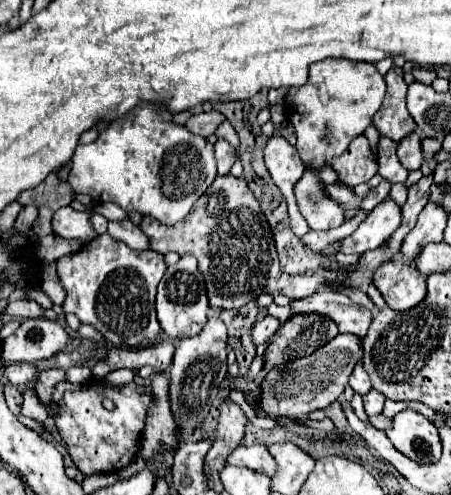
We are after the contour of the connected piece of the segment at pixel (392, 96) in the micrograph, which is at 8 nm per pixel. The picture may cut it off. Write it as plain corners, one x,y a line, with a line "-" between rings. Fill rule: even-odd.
392,67
384,75
384,79
386,79
388,93
382,107
374,115
374,127
380,131
380,135
386,135
396,143
396,141
402,141
402,137
406,137
410,131
414,133
416,125
406,109
408,85
404,83
402,69

